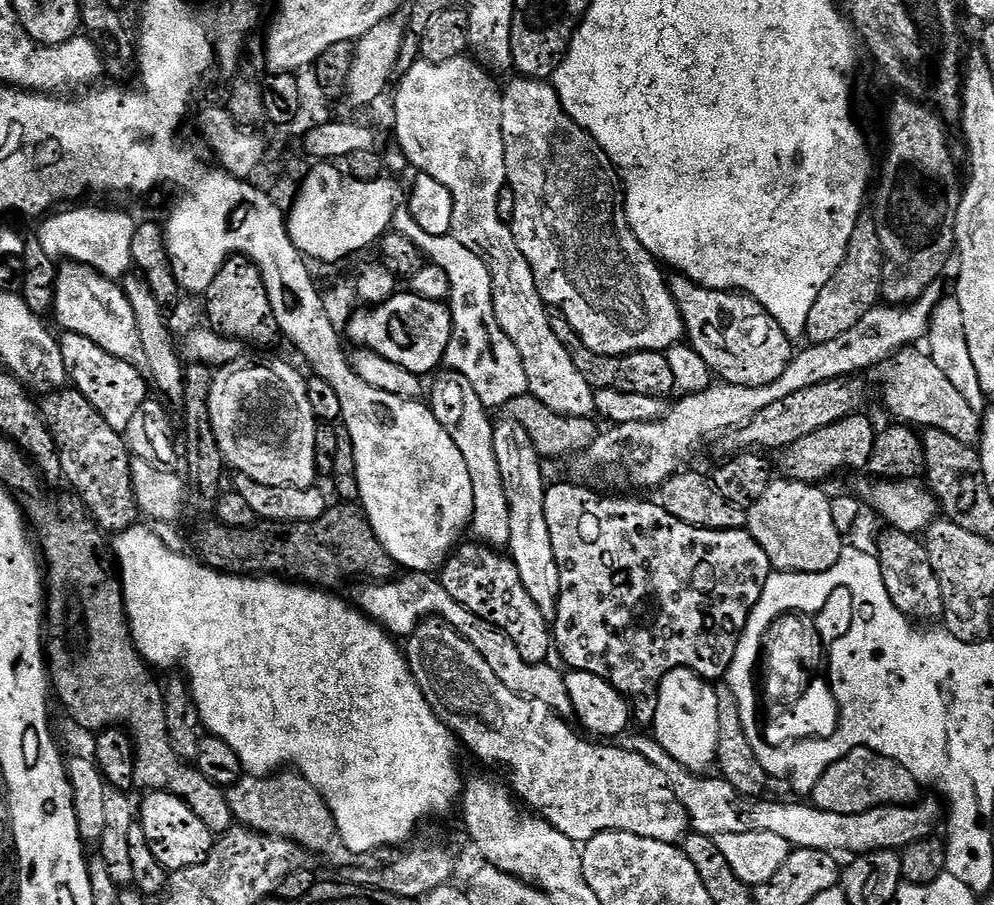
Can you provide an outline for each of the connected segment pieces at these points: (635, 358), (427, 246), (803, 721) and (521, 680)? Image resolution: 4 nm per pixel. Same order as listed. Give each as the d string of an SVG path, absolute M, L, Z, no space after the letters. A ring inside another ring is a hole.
M549 311L550 326L554 334L558 334L558 342L566 346L574 366L578 366L578 374L586 378L586 382L593 390L602 388L613 388L626 394L646 394L647 396L658 396L668 398L674 392L676 383L674 374L670 370L670 362L663 352L627 352L624 356L603 356L594 350L587 348L578 338L574 326L564 320L561 312Z
M406 202L397 203L391 231L402 234L414 243L415 248L423 253L429 263L444 270L451 284L448 305L451 310L452 328L450 342L444 355L445 367L462 373L489 410L494 410L496 406L505 407L514 398L527 393L528 383L521 356L510 342L510 338L507 338L498 326L493 304L492 272L486 264L462 245L462 242L458 242L451 233L428 234L414 221Z
M760 645L756 648L756 653L752 657L752 664L749 665L748 678L750 678L750 688L754 690L752 692L752 708L754 708L754 726L757 730L764 730L768 740L770 742L782 742L786 738L792 738L792 736L828 736L828 740L838 732L838 726L834 726L834 720L838 720L840 712L834 710L834 702L826 690L824 684L828 680L825 675L818 674L814 680L808 680L804 684L804 689L800 692L800 697L786 708L784 712L778 712L778 710L772 710L770 718L766 724L770 724L768 728L762 728L766 724L758 724L758 722L764 722L766 720L766 710L770 710L770 704L777 704L779 699L777 696L769 694L764 696L766 686L769 684L768 680L764 677L764 670L766 670L766 662L768 662L768 656L764 656L764 646Z
M414 572L408 579L412 580L361 583L364 585L356 592L355 607L375 620L393 638L411 636L412 631L429 618L442 619L451 628L458 630L458 634L465 636L474 646L474 650L478 650L478 654L482 654L482 658L490 662L490 670L498 674L498 679L501 680L502 686L506 686L506 690L514 690L514 694L519 696L528 696L532 700L546 702L546 706L550 706L558 716L568 718L573 715L563 671L559 672L558 669L551 668L551 663L548 662L543 664L526 662L526 658L518 654L518 646L510 642L510 638L502 629L495 628L490 622L478 618L478 614L470 614L466 606L454 602L454 598L446 594L446 590L435 575Z

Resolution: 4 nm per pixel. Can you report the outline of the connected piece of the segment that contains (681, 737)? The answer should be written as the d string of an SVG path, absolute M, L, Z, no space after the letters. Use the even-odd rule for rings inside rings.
M676 668L666 673L656 689L650 728L662 750L666 750L674 762L689 772L707 773L716 763L718 750L718 698L715 687L688 668Z

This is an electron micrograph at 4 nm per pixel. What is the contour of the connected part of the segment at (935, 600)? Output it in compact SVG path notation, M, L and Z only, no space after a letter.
M884 530L880 536L880 577L886 586L886 594L890 594L890 602L894 602L896 609L909 618L916 616L943 617L944 603L942 602L942 588L938 586L938 578L934 574L934 566L930 566L928 549L920 544L911 532Z

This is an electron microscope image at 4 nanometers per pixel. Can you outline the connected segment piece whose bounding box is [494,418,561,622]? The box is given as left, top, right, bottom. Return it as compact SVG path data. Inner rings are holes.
M509 418L495 421L494 454L498 454L498 470L502 470L502 486L506 490L506 502L510 508L510 542L507 551L527 593L537 603L543 616L549 622L553 621L561 592L561 578L558 576L550 530L546 523L545 490L548 484L544 480L543 459L534 449L522 425Z

